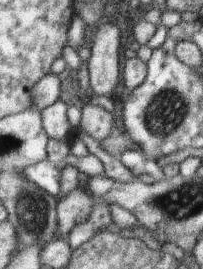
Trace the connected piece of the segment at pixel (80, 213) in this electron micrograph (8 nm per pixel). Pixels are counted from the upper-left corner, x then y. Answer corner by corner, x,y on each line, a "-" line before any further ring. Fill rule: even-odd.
76,188
67,194
65,198
58,199
58,204
56,204
57,236
53,237
53,240
67,240
71,228
80,222
84,222
88,206
92,202
94,200
80,188

